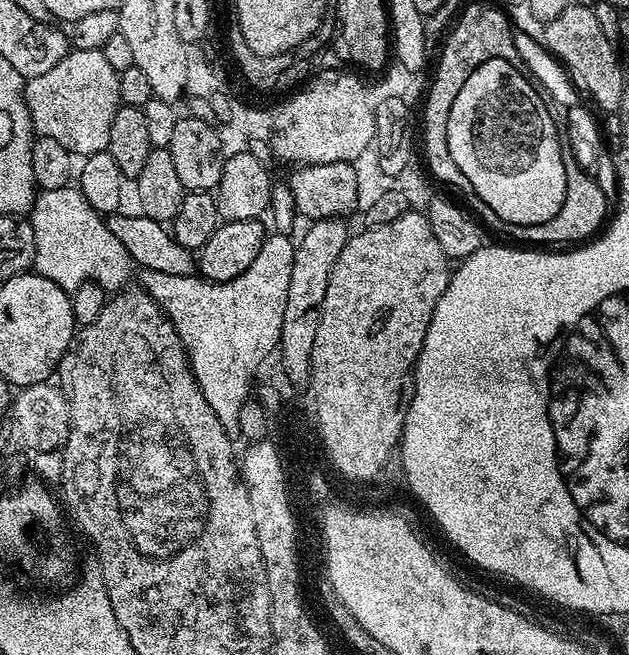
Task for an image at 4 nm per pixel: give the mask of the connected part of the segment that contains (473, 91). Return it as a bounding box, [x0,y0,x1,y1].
[448,60,566,224]

